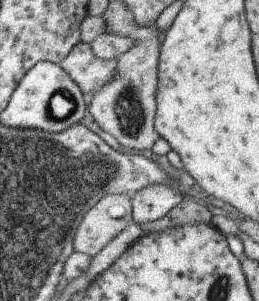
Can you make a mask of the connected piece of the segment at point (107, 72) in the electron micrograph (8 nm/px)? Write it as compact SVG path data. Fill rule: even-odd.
M81 41L75 44L59 65L77 84L86 99L118 73L116 59L107 61L97 59L90 45Z

